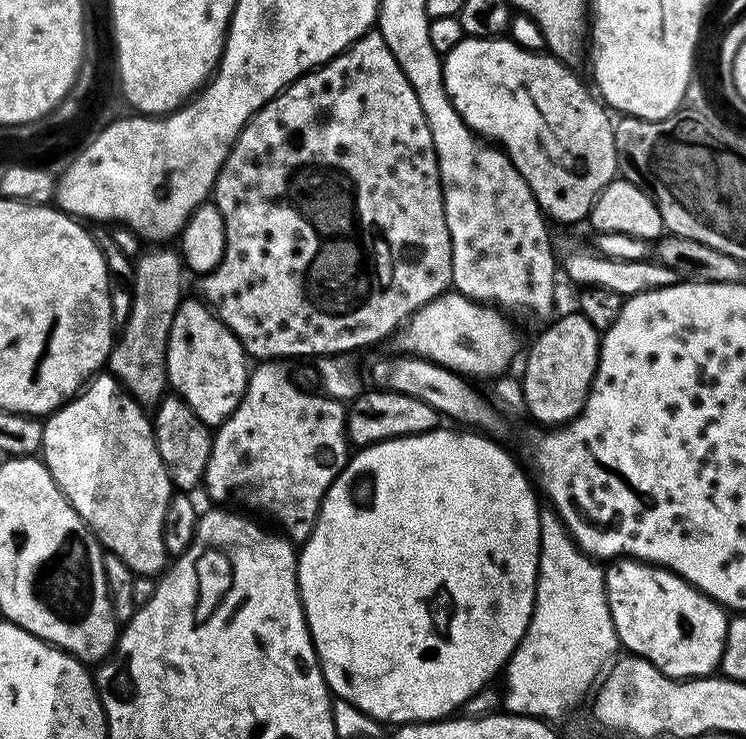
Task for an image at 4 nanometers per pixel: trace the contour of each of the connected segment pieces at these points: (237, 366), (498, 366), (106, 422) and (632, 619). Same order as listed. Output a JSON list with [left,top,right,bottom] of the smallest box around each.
[[168,299,250,426],[398,290,516,378],[42,374,174,577],[604,558,730,680]]

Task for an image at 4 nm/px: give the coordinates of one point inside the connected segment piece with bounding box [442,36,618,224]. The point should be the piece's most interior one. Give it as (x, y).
(560, 138)

